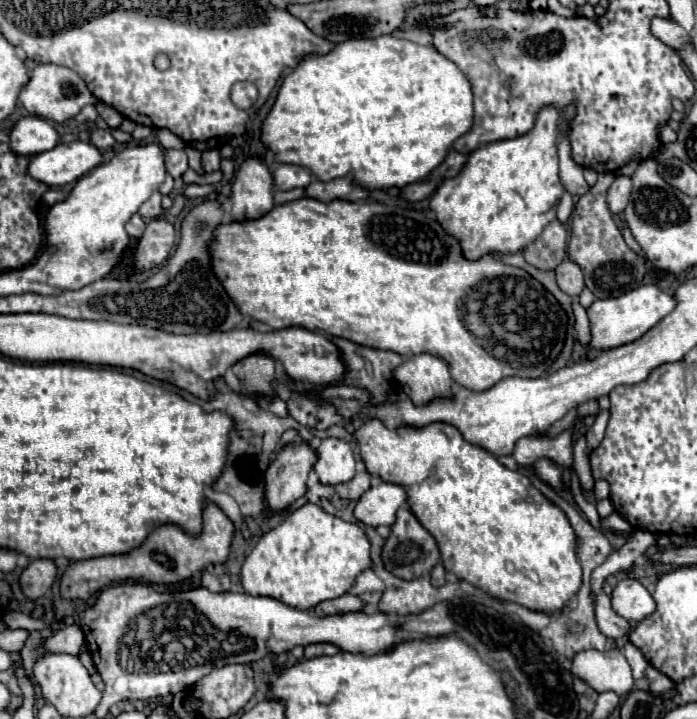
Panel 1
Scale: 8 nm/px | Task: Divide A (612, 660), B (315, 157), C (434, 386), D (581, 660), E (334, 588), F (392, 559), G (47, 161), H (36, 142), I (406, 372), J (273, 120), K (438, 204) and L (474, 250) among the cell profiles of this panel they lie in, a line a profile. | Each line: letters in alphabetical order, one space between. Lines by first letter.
A D
B J
C I
E
F
G
H
K L

